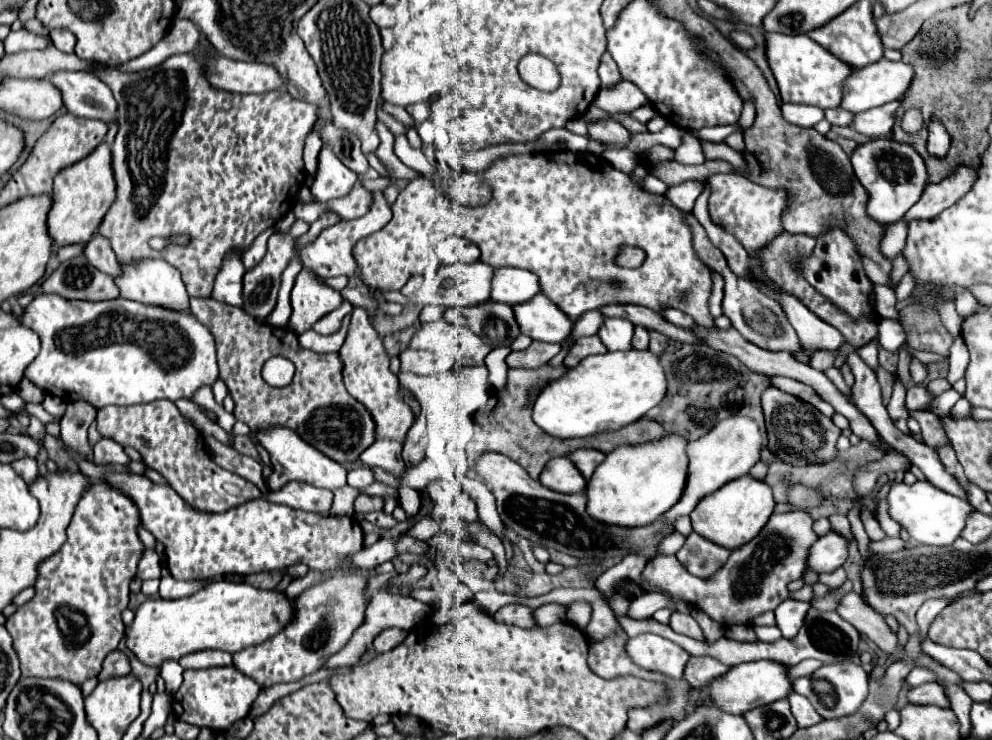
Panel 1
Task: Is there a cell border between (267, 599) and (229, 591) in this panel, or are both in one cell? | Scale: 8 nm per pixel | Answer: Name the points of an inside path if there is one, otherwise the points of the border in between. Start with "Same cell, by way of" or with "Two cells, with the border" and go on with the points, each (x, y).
Same cell, by way of (248, 594)

